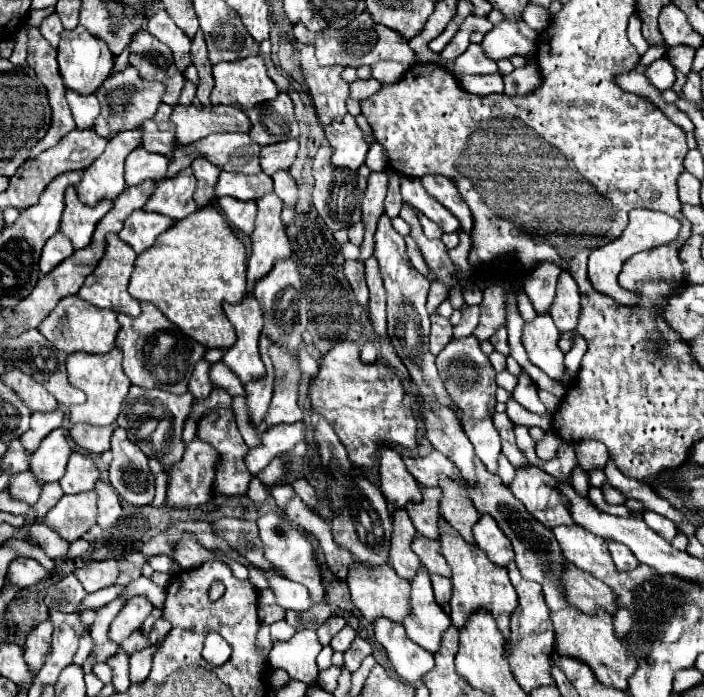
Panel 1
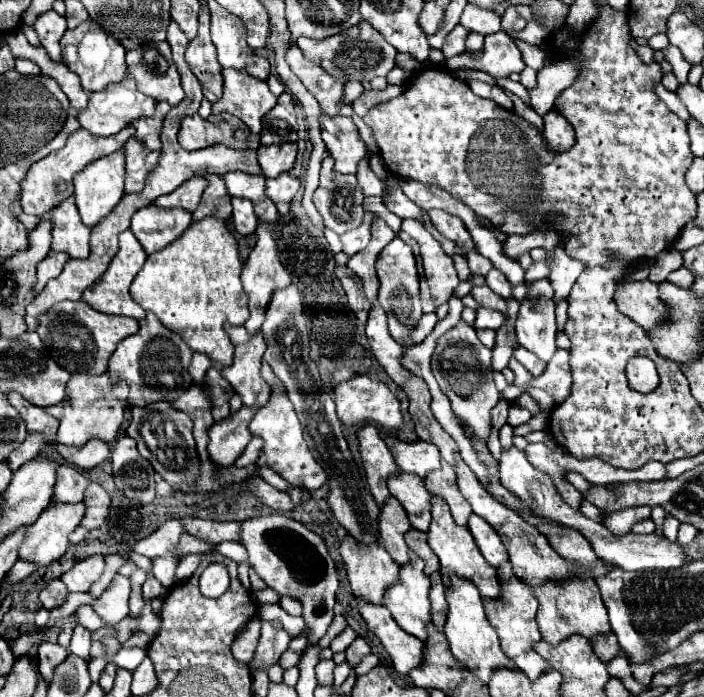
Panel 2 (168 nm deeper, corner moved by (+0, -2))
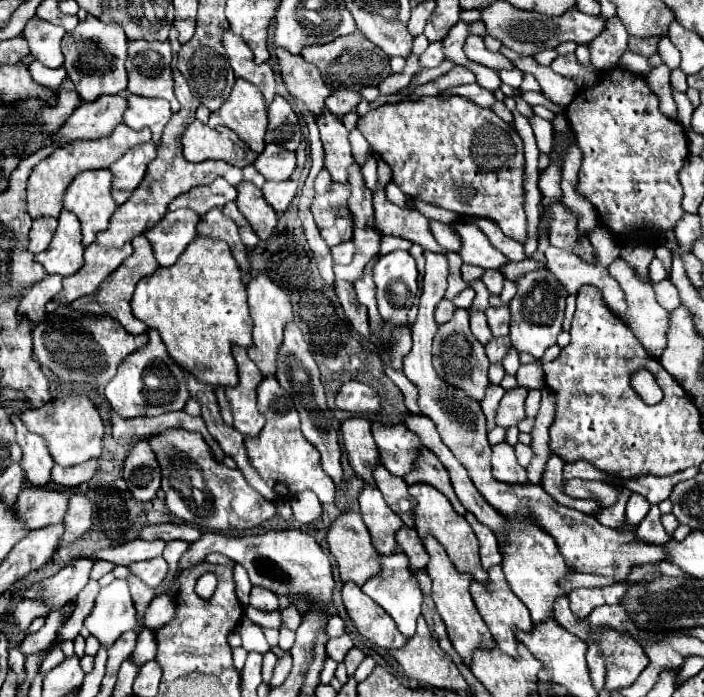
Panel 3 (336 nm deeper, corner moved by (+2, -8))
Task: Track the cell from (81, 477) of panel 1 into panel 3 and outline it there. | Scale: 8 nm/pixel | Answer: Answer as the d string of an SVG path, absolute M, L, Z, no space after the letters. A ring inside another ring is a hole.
M26 482L26 488L20 492L16 504L18 508L22 508L22 512L26 512L26 516L30 516L30 530L34 530L62 522L70 496L72 492L64 488L32 486L30 482Z

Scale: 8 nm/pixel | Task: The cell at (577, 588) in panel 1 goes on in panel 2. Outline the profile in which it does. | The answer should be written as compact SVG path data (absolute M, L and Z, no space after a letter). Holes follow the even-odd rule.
M456 456L456 474L458 474L458 488L460 488L462 496L470 502L472 512L482 516L486 522L490 522L492 528L502 538L502 542L504 542L504 546L508 550L510 562L512 562L512 570L520 580L524 580L530 586L540 586L540 584L544 584L548 580L564 580L570 574L570 562L566 558L562 558L550 546L546 536L536 526L530 526L526 520L522 520L514 510L510 510L506 506L500 506L500 502L496 502L486 492L486 488L476 478L476 474L466 466L466 462L460 456Z

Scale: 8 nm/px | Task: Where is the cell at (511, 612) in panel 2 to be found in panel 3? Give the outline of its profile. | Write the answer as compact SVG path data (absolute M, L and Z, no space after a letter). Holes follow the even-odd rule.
M494 566L488 570L488 582L486 584L478 584L476 580L472 580L470 584L470 594L474 598L474 604L482 616L482 620L486 622L486 626L490 628L498 648L510 656L518 656L518 640L516 640L516 634L514 630L522 630L522 632L530 632L532 626L532 620L530 620L530 612L528 608L522 604L522 600L518 596L512 594L510 586L506 584L506 578L504 578L504 572L502 572L502 566Z

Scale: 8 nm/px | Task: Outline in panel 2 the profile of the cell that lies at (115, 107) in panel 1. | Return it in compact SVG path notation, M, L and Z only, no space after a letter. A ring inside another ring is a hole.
M128 76L122 82L108 86L108 90L92 92L88 106L84 110L76 112L76 120L80 122L82 128L86 128L94 136L112 136L112 134L118 134L122 128L126 128L132 120L136 120L140 116L152 116L154 110L156 110L156 100L138 92L136 82Z

